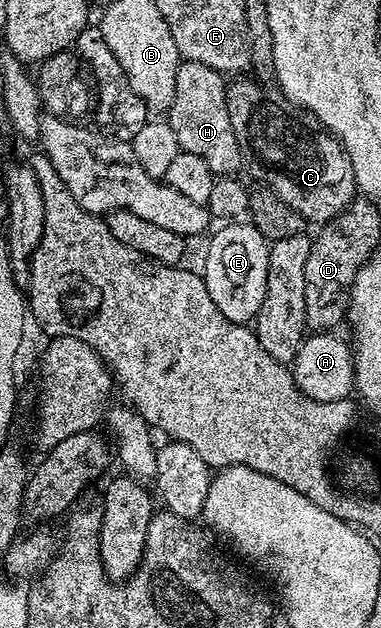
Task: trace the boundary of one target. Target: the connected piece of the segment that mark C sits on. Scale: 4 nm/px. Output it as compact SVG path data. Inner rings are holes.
M248 75L241 81L229 80L226 88L230 127L236 132L246 169L248 165L263 188L274 191L286 207L294 207L305 222L313 221L316 227L327 225L356 200L356 172L337 137L323 127L307 125L279 88L265 87Z

